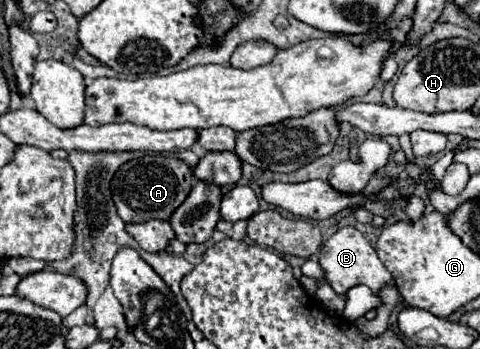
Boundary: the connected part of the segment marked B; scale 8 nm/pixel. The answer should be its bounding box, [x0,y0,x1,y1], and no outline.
[318,226,392,296]

